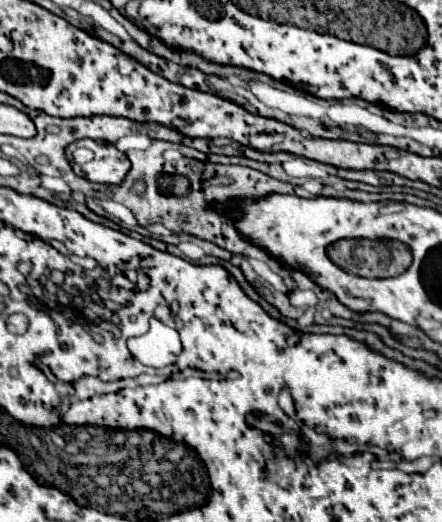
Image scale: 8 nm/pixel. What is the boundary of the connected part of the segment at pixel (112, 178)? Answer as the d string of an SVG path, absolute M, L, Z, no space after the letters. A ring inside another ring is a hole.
M104 144L104 158L90 160L88 164L88 178L92 182L104 182L104 184L120 184L126 176L126 172L130 170L130 160L124 152L120 152L114 144ZM104 160L104 162L98 162ZM98 166L106 166L102 170L98 170Z

